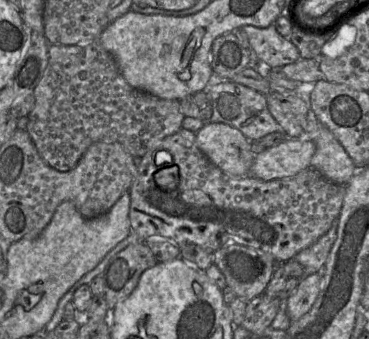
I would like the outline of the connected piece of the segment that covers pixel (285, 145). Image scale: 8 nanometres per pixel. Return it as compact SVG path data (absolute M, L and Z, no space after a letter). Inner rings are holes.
M287 138L281 144L256 154L250 175L271 181L297 175L311 167L316 144L309 138Z

